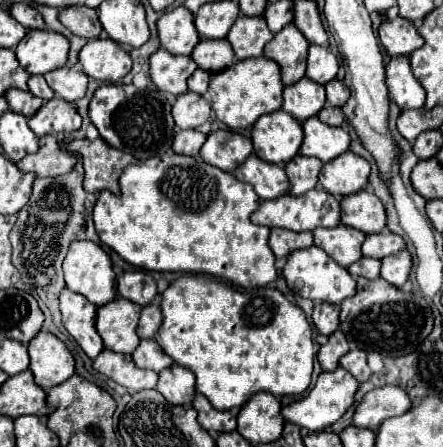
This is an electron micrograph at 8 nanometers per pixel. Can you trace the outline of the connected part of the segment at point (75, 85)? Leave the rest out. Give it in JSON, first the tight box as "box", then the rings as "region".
{"box":[44,65,88,103],"region":[[[64,65],[60,69],[46,73],[44,79],[58,97],[62,97],[70,103],[74,103],[86,95],[88,77],[78,67],[66,67]]]}

